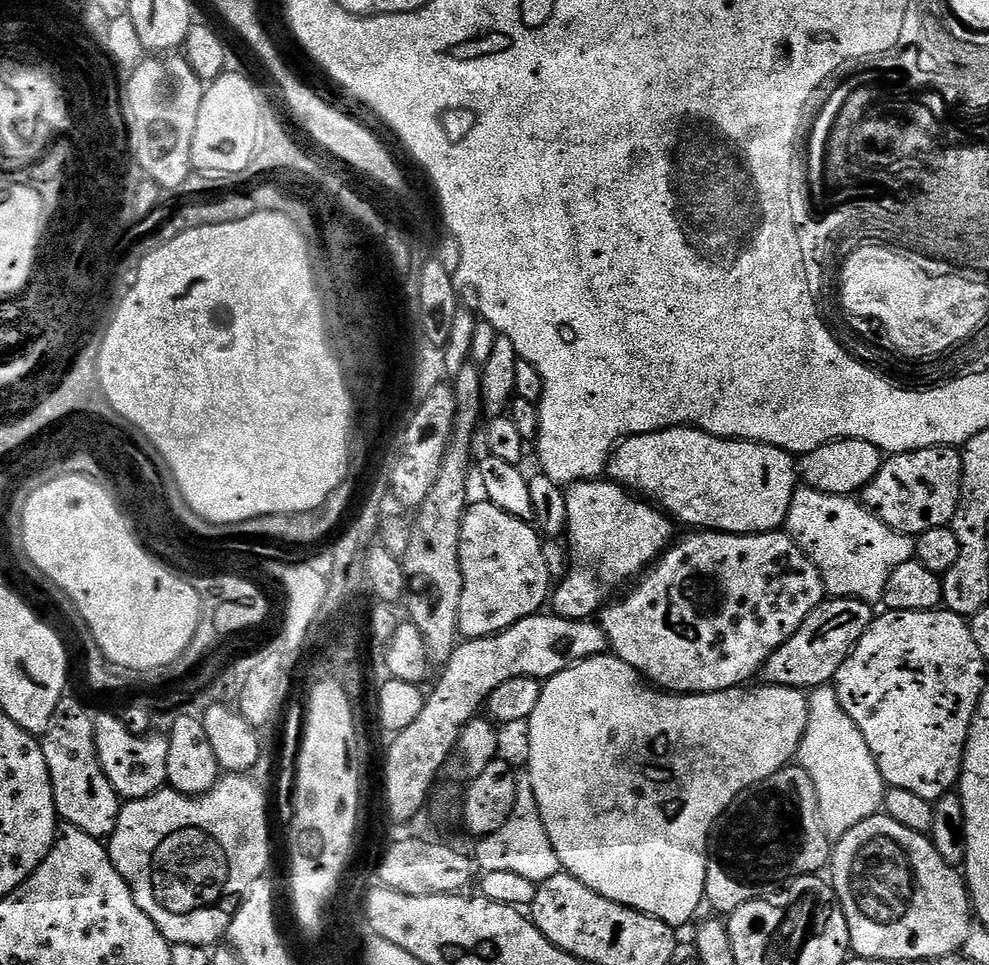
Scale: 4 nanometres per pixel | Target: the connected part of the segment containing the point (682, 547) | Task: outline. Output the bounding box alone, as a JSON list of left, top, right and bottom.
[598,530,826,694]

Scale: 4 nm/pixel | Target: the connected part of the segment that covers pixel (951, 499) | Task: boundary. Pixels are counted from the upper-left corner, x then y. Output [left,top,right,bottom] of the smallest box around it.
[862,447,964,536]

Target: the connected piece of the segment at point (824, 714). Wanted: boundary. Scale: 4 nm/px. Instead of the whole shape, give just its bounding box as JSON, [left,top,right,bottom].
[798,687,886,837]

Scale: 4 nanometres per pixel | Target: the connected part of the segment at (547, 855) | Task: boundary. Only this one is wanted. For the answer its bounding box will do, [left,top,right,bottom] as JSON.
[474,775,562,886]

